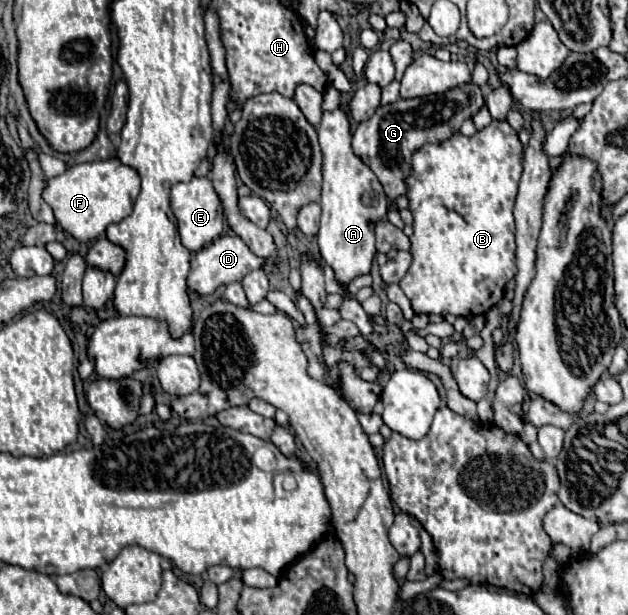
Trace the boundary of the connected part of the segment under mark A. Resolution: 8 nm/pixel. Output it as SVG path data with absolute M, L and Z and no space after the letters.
M343 107L325 113L317 127L319 145L323 151L323 193L321 193L321 223L319 251L323 261L335 271L339 285L349 285L353 279L367 275L375 257L375 223L387 217L387 195L375 173L351 149L351 129Z

